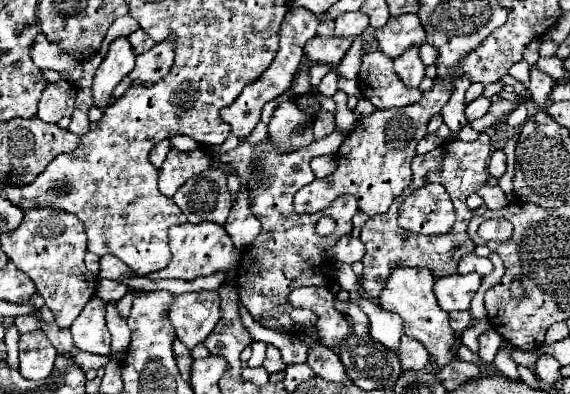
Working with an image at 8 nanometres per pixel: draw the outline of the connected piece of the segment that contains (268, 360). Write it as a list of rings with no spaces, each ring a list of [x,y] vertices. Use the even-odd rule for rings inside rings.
[[[268,346],[266,358],[264,358],[264,368],[268,370],[268,374],[272,374],[272,372],[282,372],[282,370],[286,368],[284,362],[282,362],[282,358],[280,358],[280,350],[278,350],[276,346]]]

